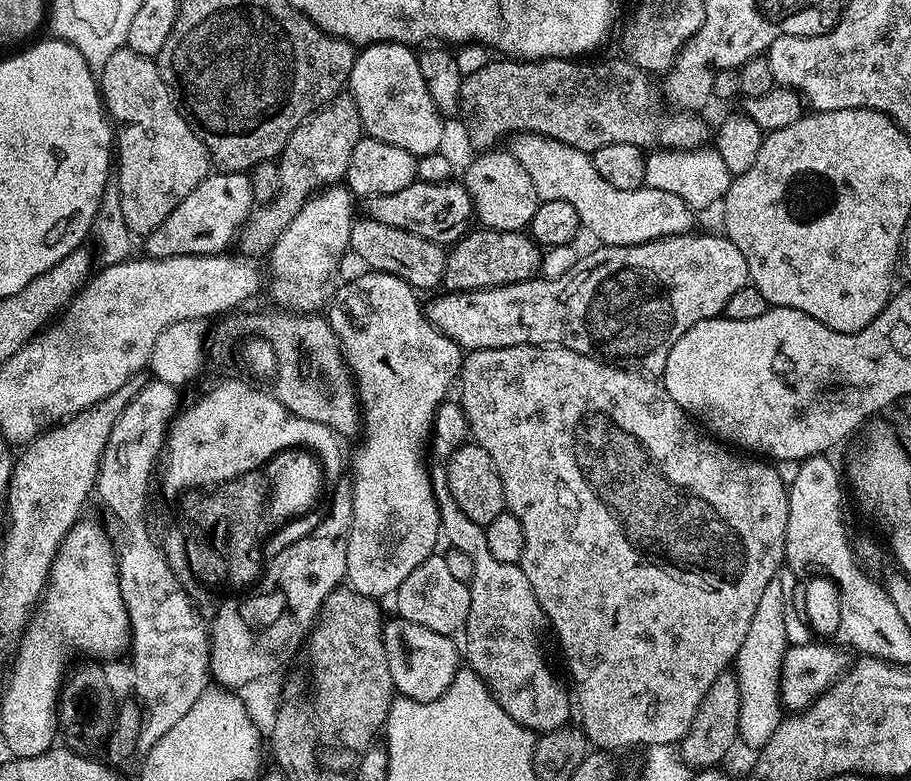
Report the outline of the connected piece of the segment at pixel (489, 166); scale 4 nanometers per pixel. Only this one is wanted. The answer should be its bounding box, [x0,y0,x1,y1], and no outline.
[462,150,541,232]

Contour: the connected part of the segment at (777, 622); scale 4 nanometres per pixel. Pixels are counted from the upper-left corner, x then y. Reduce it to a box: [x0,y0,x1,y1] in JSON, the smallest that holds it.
[734,578,789,750]

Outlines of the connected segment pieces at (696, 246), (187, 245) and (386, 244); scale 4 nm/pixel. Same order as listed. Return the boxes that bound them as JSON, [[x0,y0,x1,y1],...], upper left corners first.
[[426,234,749,374],[142,171,254,260],[349,218,447,289]]

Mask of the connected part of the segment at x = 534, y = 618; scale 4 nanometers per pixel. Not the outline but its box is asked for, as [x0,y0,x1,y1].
[430,467,574,734]

